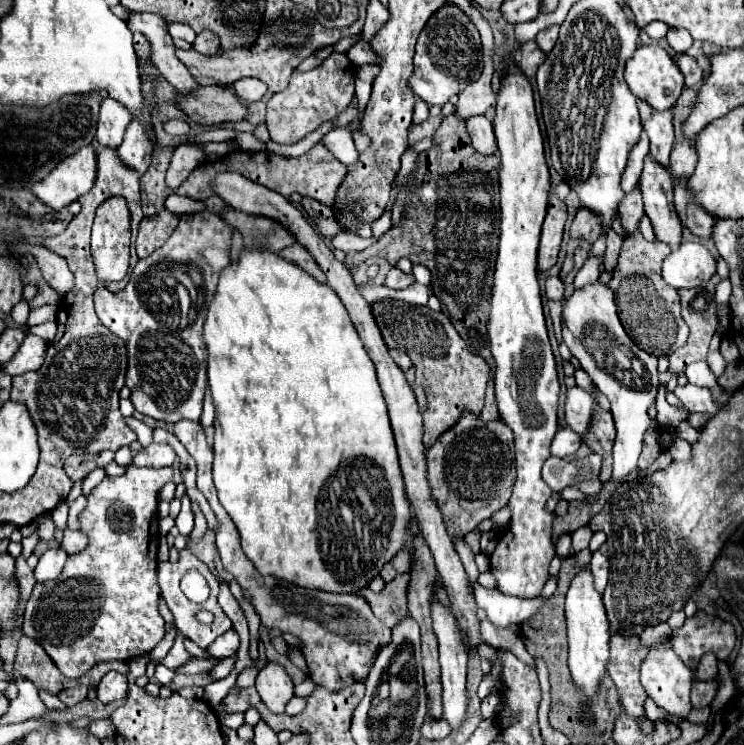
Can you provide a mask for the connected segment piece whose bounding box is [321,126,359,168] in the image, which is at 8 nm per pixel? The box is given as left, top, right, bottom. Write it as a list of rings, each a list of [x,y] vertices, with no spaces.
[[[343,126],[343,128],[333,128],[329,134],[323,136],[321,142],[325,144],[325,146],[333,152],[333,156],[335,156],[341,164],[345,164],[347,168],[351,168],[351,166],[357,164],[359,152],[357,152],[357,148],[355,148],[355,144],[353,144],[353,138],[349,138],[349,130],[345,130],[345,126]]]

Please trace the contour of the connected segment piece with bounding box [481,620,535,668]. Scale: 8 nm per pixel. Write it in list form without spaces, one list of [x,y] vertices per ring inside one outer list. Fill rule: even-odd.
[[[483,620],[481,622],[481,640],[487,642],[489,646],[493,646],[495,650],[511,650],[521,662],[535,668],[533,656],[525,650],[525,644],[521,642],[521,638],[517,634],[513,634],[511,630],[497,628],[489,620]]]

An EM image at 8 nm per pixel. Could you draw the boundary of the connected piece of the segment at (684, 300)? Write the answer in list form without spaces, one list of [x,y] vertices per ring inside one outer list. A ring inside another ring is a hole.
[[[713,274],[713,278],[697,288],[691,288],[691,290],[679,290],[679,298],[681,298],[681,316],[683,320],[687,322],[689,326],[689,340],[685,346],[681,346],[679,350],[675,350],[671,356],[669,356],[669,372],[671,374],[683,374],[685,368],[691,364],[691,362],[697,362],[697,360],[703,360],[707,356],[707,346],[715,334],[715,328],[719,324],[717,320],[717,312],[715,312],[715,286],[719,282],[719,274]]]

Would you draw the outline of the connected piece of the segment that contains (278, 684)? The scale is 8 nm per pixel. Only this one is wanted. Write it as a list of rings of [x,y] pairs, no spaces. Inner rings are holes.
[[[269,662],[265,668],[261,668],[255,686],[263,704],[273,714],[281,714],[285,710],[285,704],[293,698],[291,676],[279,662]]]

